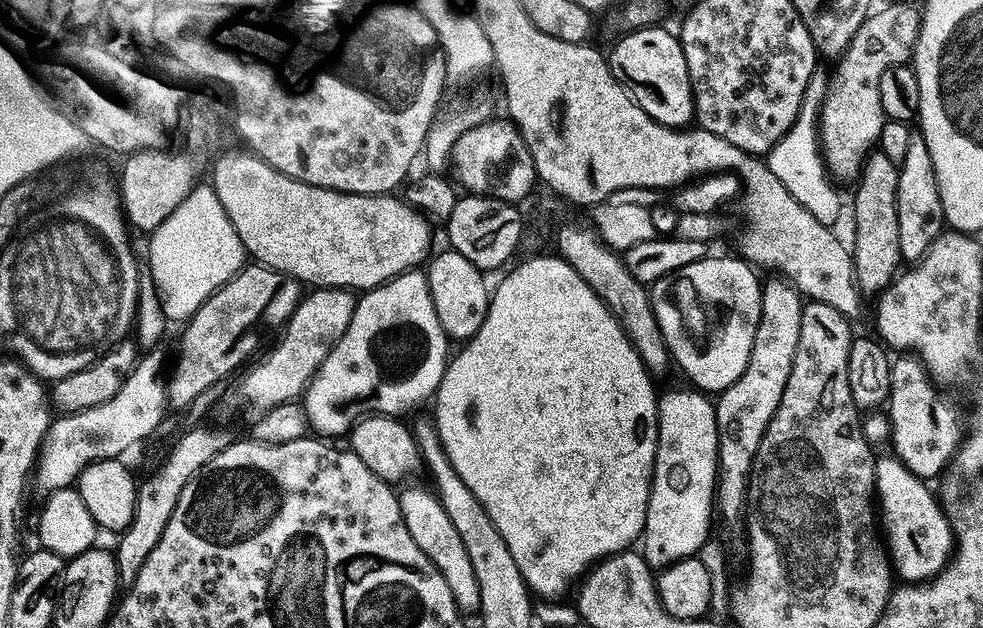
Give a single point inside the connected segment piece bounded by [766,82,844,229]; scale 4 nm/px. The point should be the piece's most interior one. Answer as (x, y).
(798, 161)

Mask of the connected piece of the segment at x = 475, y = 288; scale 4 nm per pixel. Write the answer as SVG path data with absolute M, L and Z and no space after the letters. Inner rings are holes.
M445 250L436 261L434 260L427 265L426 275L434 306L438 310L438 318L446 330L449 341L472 340L478 334L478 330L482 330L488 317L490 288L488 292L488 284L484 281L487 280L485 273L480 272L478 266L474 266L474 262L466 262L462 254L451 250Z

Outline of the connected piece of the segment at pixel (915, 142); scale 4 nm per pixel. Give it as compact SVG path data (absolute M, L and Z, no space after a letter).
M923 135L910 138L910 153L906 162L899 165L898 182L898 230L900 231L900 254L905 261L919 262L934 246L934 242L946 231L944 207L940 197L938 178L934 170L934 158L930 158L930 146L926 146Z

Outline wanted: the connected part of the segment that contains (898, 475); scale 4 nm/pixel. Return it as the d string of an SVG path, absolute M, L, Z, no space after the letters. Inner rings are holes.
M889 458L876 461L876 495L878 508L882 513L882 528L886 533L886 547L894 565L894 572L901 581L909 585L921 585L925 581L932 581L948 567L954 555L954 531L944 513L941 501L934 495L927 483L915 476L902 461Z

